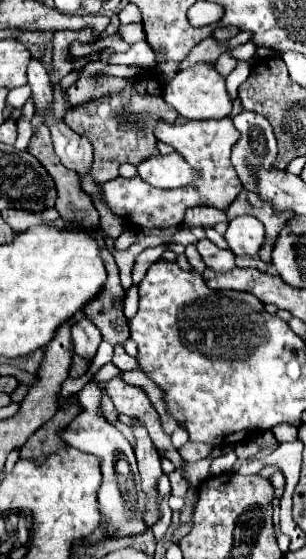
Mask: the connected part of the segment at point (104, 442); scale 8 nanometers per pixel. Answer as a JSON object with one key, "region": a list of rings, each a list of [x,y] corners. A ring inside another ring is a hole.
{"region":[[[90,381],[84,385],[84,389],[78,393],[78,401],[82,403],[84,411],[62,431],[62,439],[86,453],[92,453],[96,457],[100,457],[100,467],[102,467],[102,487],[98,491],[98,503],[100,503],[100,511],[108,521],[108,535],[110,537],[130,537],[130,535],[140,535],[146,531],[142,513],[144,513],[144,491],[140,489],[140,475],[138,475],[138,467],[136,467],[136,457],[134,457],[134,449],[132,445],[126,441],[126,437],[112,425],[106,421],[102,407],[100,407],[100,399],[102,399],[102,387],[96,381]],[[122,485],[134,485],[134,497],[136,497],[136,505],[134,509],[128,509],[126,505],[126,497],[124,497],[124,489]]]}

